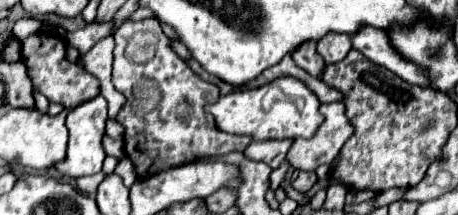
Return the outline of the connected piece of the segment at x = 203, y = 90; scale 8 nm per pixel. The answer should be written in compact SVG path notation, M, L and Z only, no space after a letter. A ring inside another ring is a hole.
M128 20L114 34L114 68L112 68L112 84L118 92L126 96L126 104L118 114L118 122L126 128L126 156L134 162L140 176L154 176L154 172L162 172L162 168L172 168L178 164L192 162L200 156L222 156L232 150L244 152L250 144L246 136L230 136L226 132L218 132L214 128L214 118L206 114L204 106L218 100L220 90L216 84L204 82L198 74L190 70L190 66L168 46L168 36L164 36L160 24L156 20ZM150 30L158 34L160 42L156 48L156 56L146 64L134 64L124 56L124 48L132 32Z

